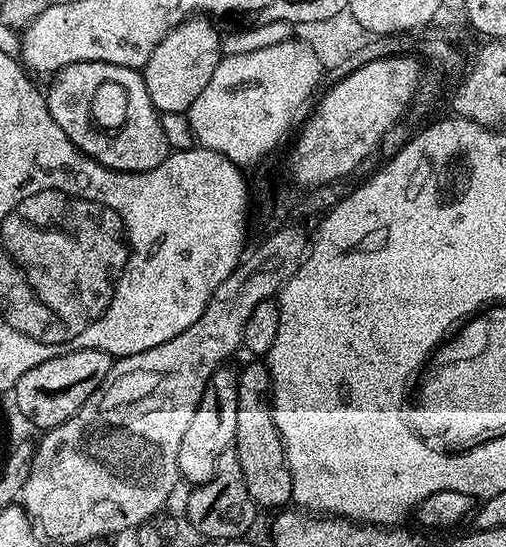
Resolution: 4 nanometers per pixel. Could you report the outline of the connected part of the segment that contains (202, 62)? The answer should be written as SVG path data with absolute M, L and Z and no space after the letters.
M205 16L189 17L180 26L174 26L165 36L165 40L161 40L157 48L153 48L153 56L149 56L141 73L145 80L145 88L149 92L149 100L153 100L160 114L169 112L186 114L193 100L201 96L205 84L209 84L209 79L213 77L213 68L217 68L221 57L221 34L220 31L215 31L214 25L216 26L216 23Z

